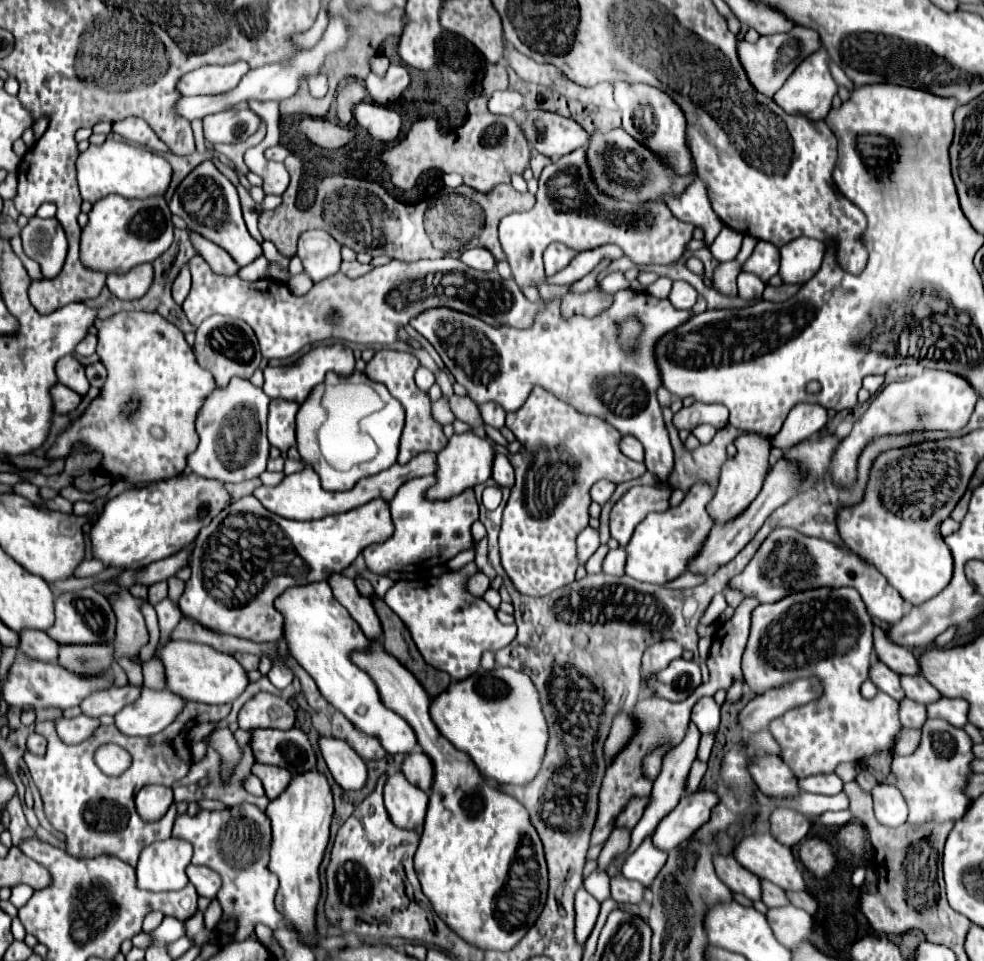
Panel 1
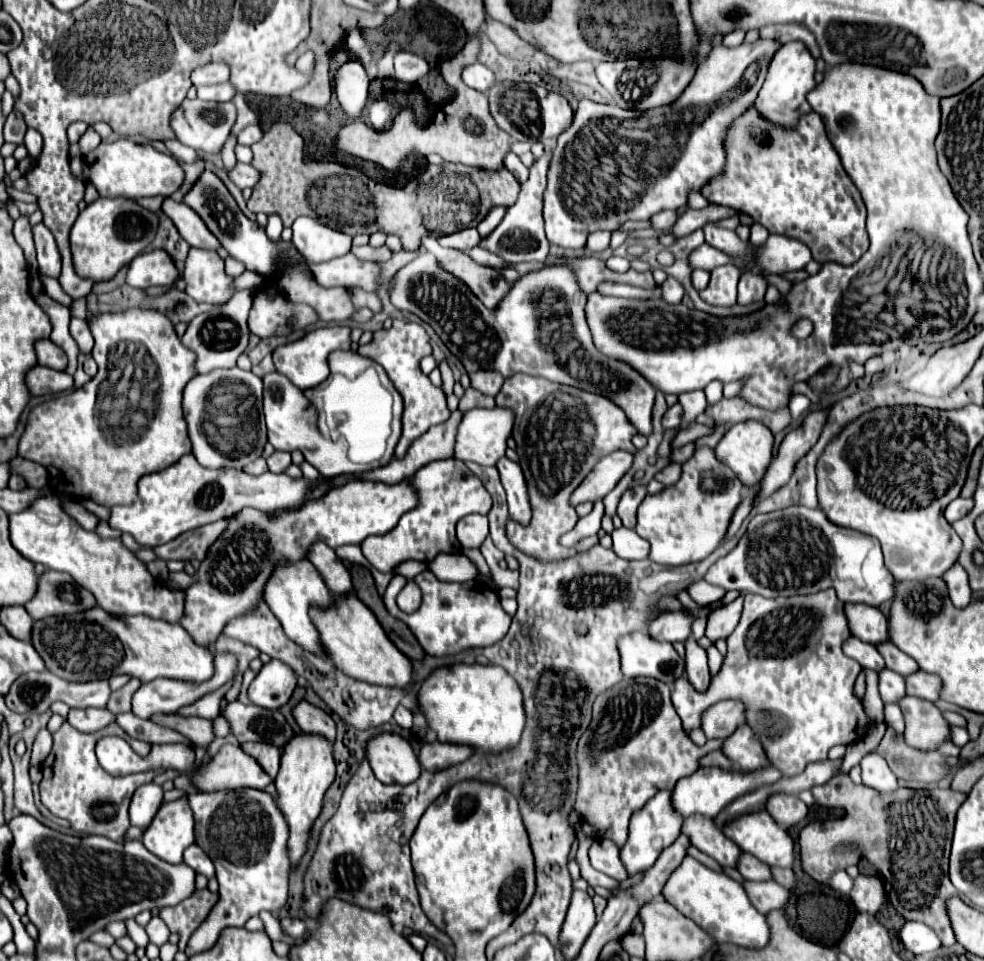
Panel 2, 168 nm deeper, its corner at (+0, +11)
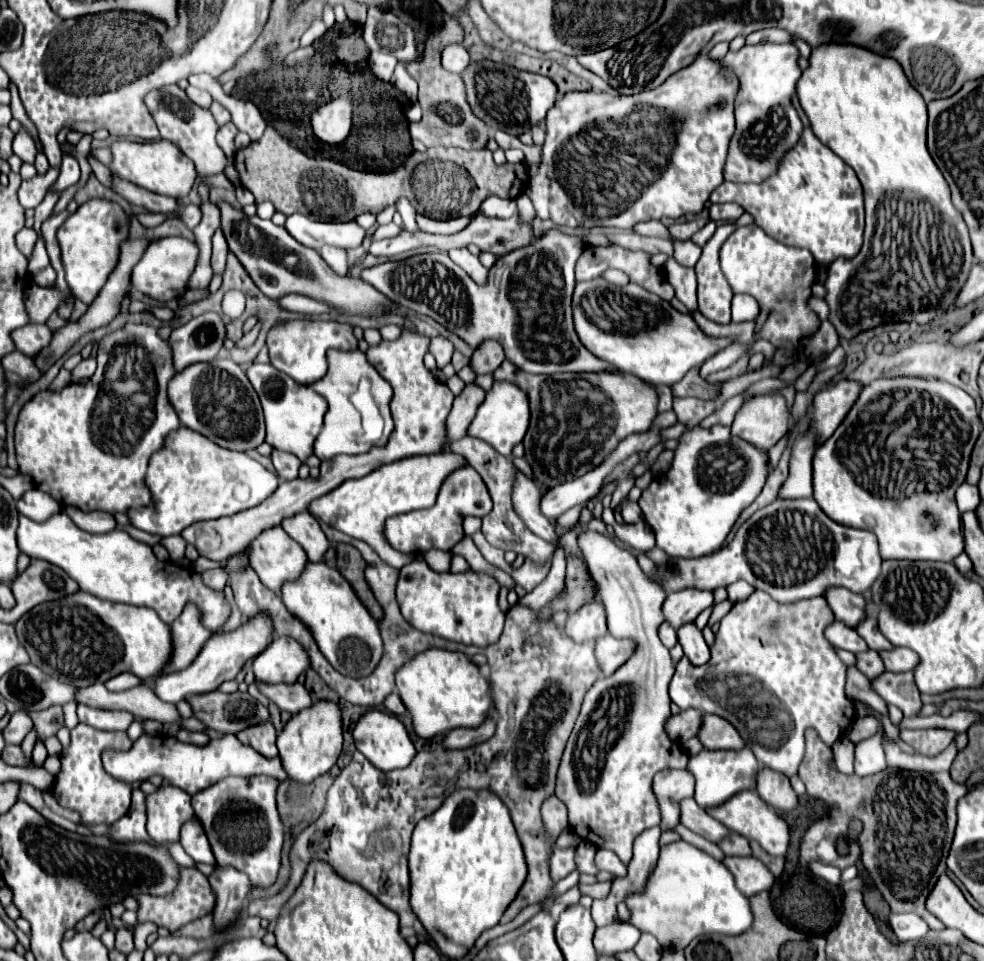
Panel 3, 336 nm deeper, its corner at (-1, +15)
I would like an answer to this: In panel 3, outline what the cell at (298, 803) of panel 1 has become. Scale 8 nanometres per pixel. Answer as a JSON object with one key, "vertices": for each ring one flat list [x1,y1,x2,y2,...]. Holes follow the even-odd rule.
{"vertices":[[318,700,312,708,304,708,294,714,276,740,282,766,288,776,298,782,310,782,326,774,338,760,342,750,342,712,338,704,330,700]]}

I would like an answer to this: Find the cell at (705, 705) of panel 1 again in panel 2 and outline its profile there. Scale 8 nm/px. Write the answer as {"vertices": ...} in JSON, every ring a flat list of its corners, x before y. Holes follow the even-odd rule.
{"vertices":[[687,640,685,648,687,648,687,656,685,656,687,680,691,682,691,686,697,692,705,692,709,688,709,680,711,680,711,674,707,668,707,654,703,648,697,646,695,640]]}

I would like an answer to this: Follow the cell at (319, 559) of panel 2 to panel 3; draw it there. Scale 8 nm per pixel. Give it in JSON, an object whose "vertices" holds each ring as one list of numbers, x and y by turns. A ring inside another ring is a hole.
{"vertices":[[300,512,300,516,292,516,292,520,284,520,282,528,294,538,306,552,310,562,320,562,324,552,328,550,328,538,322,532,318,520,310,512]]}

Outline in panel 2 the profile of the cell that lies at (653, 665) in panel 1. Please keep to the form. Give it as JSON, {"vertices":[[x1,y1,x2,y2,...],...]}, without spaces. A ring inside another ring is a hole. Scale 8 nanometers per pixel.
{"vertices":[[663,612,649,626,649,636,659,642,685,642,691,634,693,616,689,612]]}

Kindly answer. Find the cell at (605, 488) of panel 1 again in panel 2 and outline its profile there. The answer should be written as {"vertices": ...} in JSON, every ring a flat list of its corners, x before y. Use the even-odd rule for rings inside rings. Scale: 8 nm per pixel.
{"vertices":[[621,450,599,460,599,464,593,468,593,472,573,492,571,504,575,506,585,500,595,502,595,500,605,498,615,488,615,484,621,480,621,476,631,468,631,462,633,462,633,456,629,452,621,452]]}

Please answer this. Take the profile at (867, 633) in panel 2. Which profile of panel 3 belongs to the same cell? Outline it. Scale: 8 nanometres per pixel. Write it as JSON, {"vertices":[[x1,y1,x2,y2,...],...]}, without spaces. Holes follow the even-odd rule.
{"vertices":[[830,588,828,592,824,592,824,598,828,600,834,618,850,628,854,628,866,616,866,602,860,594,848,592,844,588]]}

